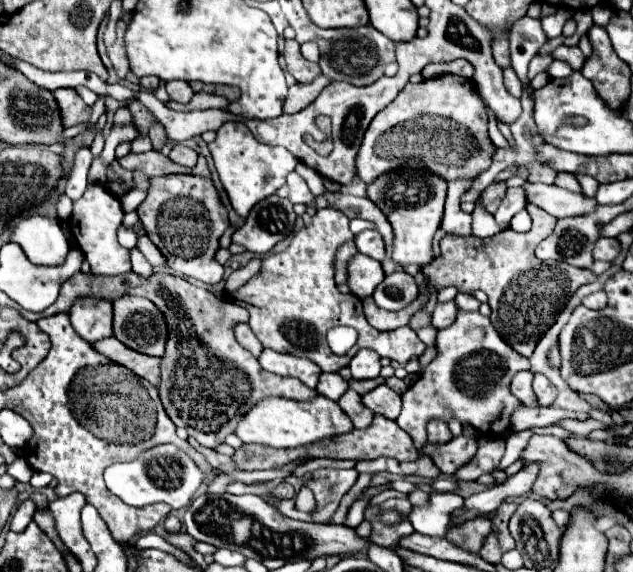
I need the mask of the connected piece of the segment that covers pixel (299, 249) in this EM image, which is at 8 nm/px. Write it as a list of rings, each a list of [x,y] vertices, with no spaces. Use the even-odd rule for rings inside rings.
[[[320,209],[310,225],[304,225],[290,241],[290,247],[286,251],[280,251],[280,253],[272,253],[270,257],[266,257],[262,261],[262,271],[258,277],[254,277],[252,281],[248,281],[244,287],[236,289],[234,293],[232,291],[226,291],[226,289],[210,289],[212,295],[216,295],[220,301],[226,301],[226,303],[236,303],[240,307],[244,307],[248,313],[250,313],[250,321],[248,325],[252,327],[254,335],[258,337],[258,341],[268,347],[268,349],[274,349],[278,353],[290,353],[290,355],[296,355],[296,357],[306,357],[310,361],[314,361],[322,371],[340,371],[342,367],[346,367],[350,363],[350,359],[358,353],[358,349],[366,347],[366,349],[372,349],[376,351],[380,357],[388,357],[392,361],[398,361],[398,363],[408,363],[410,359],[418,359],[426,345],[418,339],[416,331],[412,331],[408,325],[404,327],[398,327],[394,329],[392,333],[382,333],[382,331],[376,331],[374,327],[370,327],[370,323],[366,321],[364,317],[364,311],[362,311],[362,301],[356,299],[354,295],[344,295],[338,291],[336,283],[334,283],[334,253],[338,251],[338,247],[352,239],[354,235],[350,233],[350,227],[348,227],[348,217],[342,213],[342,211],[336,211],[336,209]],[[338,325],[350,325],[358,331],[358,343],[350,349],[350,353],[346,355],[334,355],[332,349],[328,347],[326,343],[326,331],[330,327],[338,327]]]

